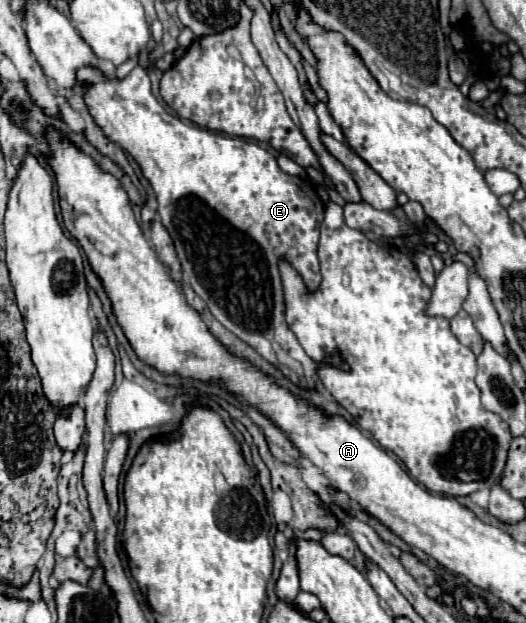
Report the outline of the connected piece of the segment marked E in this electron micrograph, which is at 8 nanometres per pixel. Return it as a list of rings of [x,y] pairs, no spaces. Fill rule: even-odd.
[[[136,66],[122,80],[116,80],[102,70],[80,68],[78,82],[84,88],[84,98],[90,114],[94,116],[106,138],[124,148],[140,164],[144,178],[150,182],[158,200],[160,222],[174,240],[184,276],[196,296],[206,302],[214,318],[224,328],[250,344],[264,360],[274,364],[296,386],[300,386],[302,382],[296,370],[290,366],[290,360],[300,364],[304,376],[314,388],[312,378],[318,374],[320,362],[312,360],[302,350],[296,336],[286,324],[278,270],[278,262],[288,260],[290,266],[302,276],[308,292],[316,292],[320,286],[318,236],[324,218],[324,204],[318,200],[312,186],[308,190],[308,184],[302,186],[300,178],[282,172],[276,156],[254,142],[202,128],[178,116],[170,116],[154,98],[150,90],[150,78],[142,66]]]

